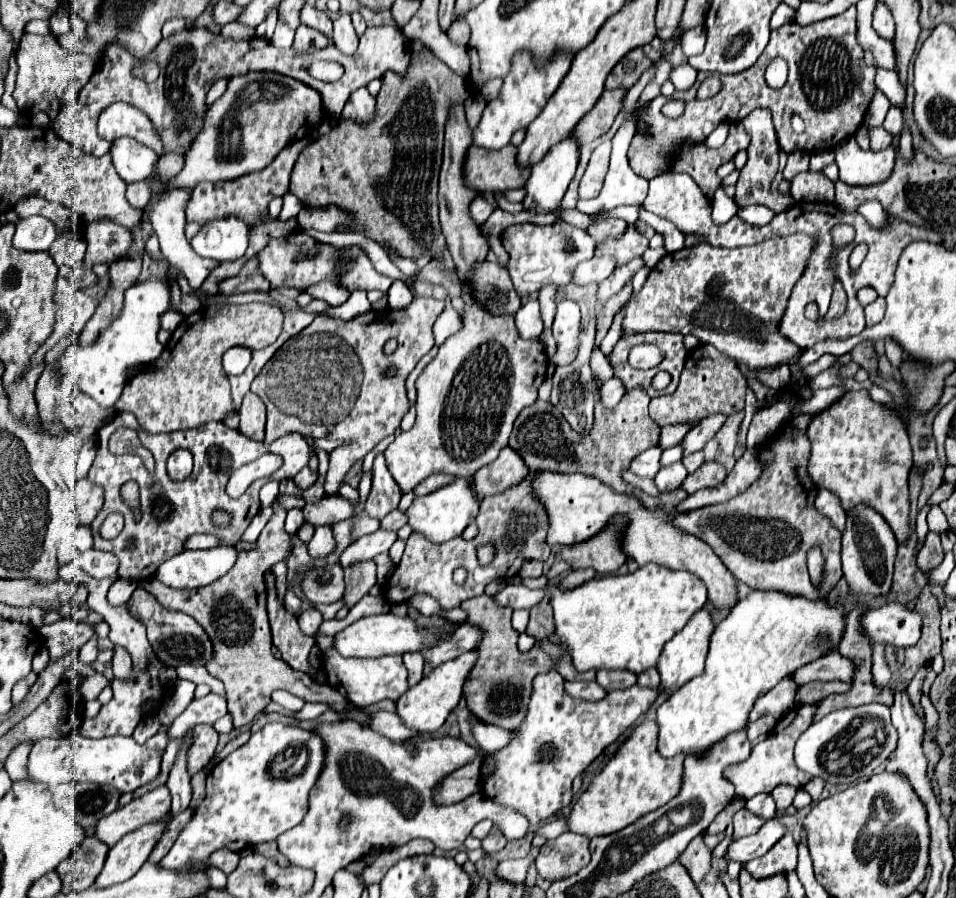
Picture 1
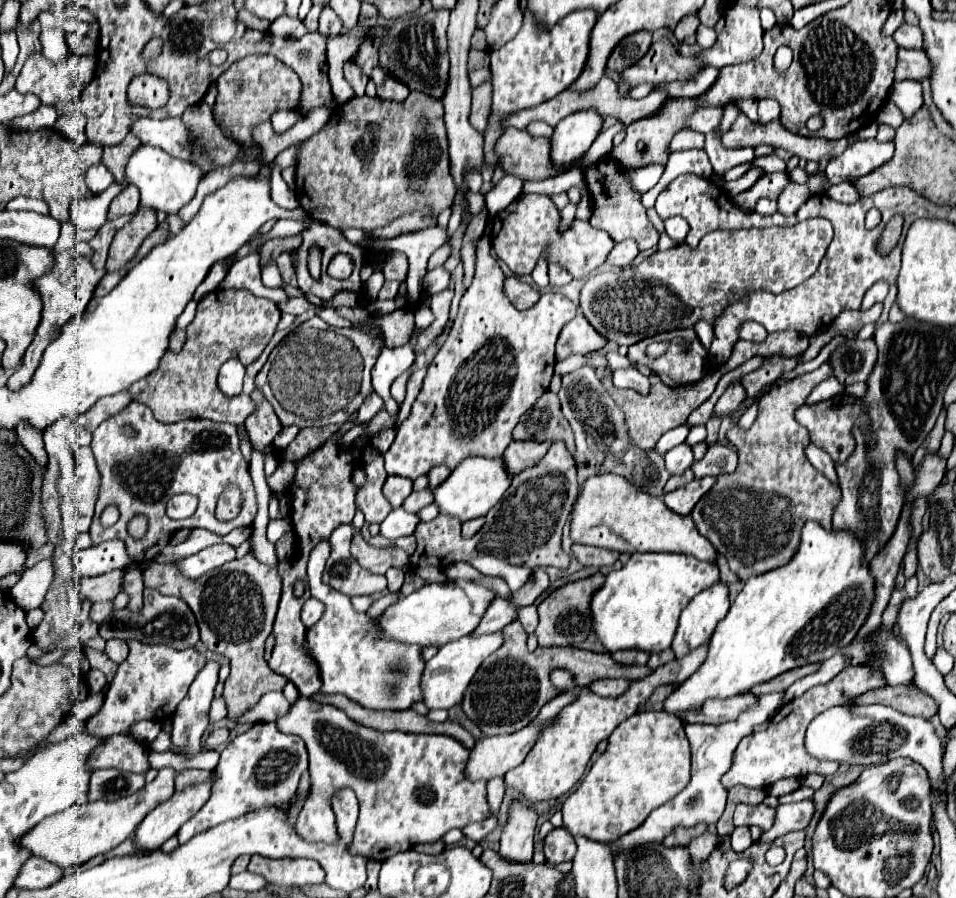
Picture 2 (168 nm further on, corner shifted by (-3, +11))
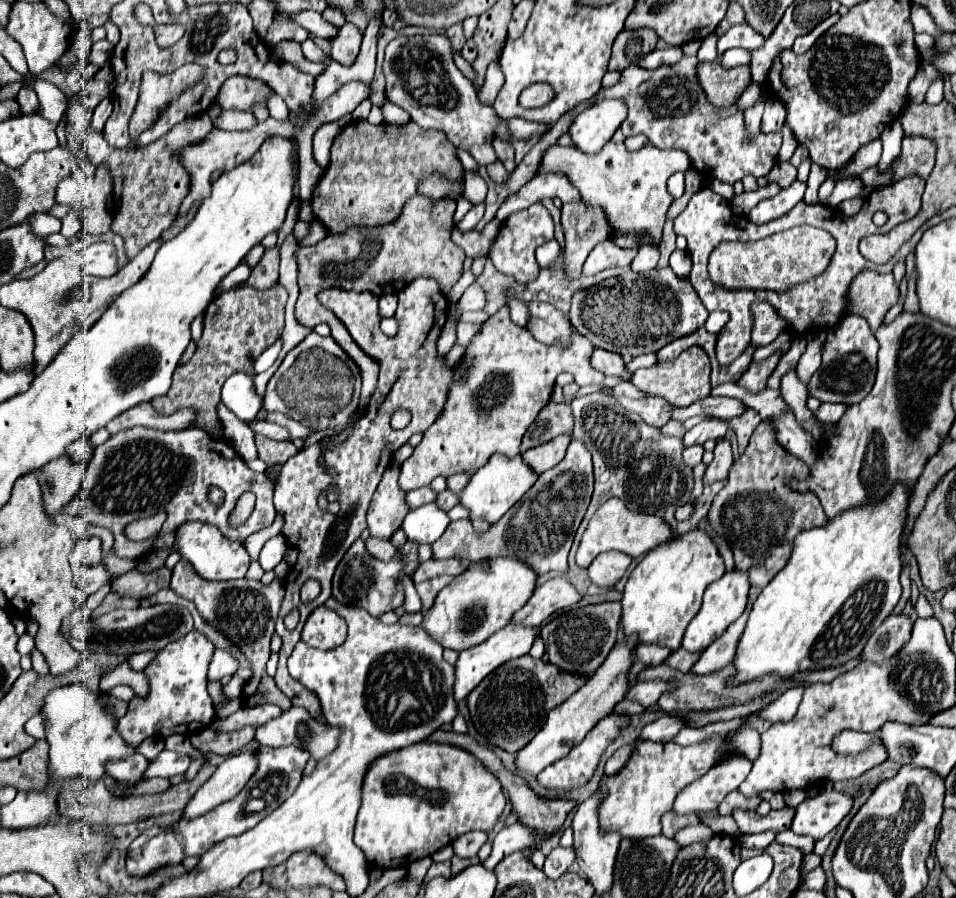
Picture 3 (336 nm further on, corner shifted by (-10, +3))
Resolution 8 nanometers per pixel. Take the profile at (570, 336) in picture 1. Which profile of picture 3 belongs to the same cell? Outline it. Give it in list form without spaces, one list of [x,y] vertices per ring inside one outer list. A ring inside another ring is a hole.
[[[594,348],[592,356],[590,356],[590,364],[596,368],[596,370],[602,370],[606,376],[608,374],[618,374],[618,376],[624,376],[624,380],[630,380],[630,374],[624,370],[624,360],[622,356],[614,354],[614,352],[606,352],[606,350],[598,350]]]

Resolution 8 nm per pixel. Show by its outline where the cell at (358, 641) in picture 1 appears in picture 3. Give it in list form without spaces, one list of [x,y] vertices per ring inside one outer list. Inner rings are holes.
[[[492,558],[490,572],[484,572],[482,568],[466,570],[442,592],[438,592],[432,608],[424,612],[422,628],[444,648],[452,648],[456,652],[472,648],[504,628],[512,614],[526,604],[534,588],[536,574],[524,562],[514,558]]]

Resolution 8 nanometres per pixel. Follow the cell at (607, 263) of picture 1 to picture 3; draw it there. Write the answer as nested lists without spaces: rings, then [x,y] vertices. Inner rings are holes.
[[[642,246],[642,248],[638,250],[638,254],[636,254],[636,258],[632,260],[630,270],[634,270],[634,272],[648,272],[648,270],[652,270],[652,268],[656,266],[658,256],[660,256],[660,252],[658,252],[656,248],[652,248],[652,246]]]

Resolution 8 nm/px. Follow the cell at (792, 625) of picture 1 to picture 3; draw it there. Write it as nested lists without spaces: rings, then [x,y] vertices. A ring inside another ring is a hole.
[[[898,484],[894,492],[880,504],[868,504],[850,512],[842,512],[826,526],[812,528],[796,536],[792,558],[760,592],[750,610],[746,628],[736,646],[736,656],[732,662],[736,676],[730,680],[730,684],[750,682],[766,674],[794,676],[798,670],[826,670],[842,666],[862,652],[870,634],[890,616],[902,594],[898,582],[902,570],[898,542],[906,522],[906,492],[908,490]]]

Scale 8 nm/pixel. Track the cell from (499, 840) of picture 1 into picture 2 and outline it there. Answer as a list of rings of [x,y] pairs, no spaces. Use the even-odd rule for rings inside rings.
[[[487,818],[483,822],[475,822],[475,824],[467,824],[467,828],[463,828],[463,834],[465,838],[473,840],[473,842],[481,842],[491,830],[495,830],[497,826],[497,818]]]

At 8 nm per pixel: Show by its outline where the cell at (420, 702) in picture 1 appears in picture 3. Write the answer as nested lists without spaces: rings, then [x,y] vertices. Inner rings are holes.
[[[504,626],[502,630],[498,630],[496,634],[492,634],[486,642],[474,646],[474,648],[466,648],[458,654],[458,660],[456,660],[456,680],[454,680],[454,698],[456,702],[462,702],[472,690],[474,686],[478,686],[478,682],[482,682],[482,678],[486,678],[492,670],[496,670],[500,664],[512,660],[512,658],[518,658],[522,654],[528,654],[536,634],[540,632],[540,628],[526,628],[526,626]]]

